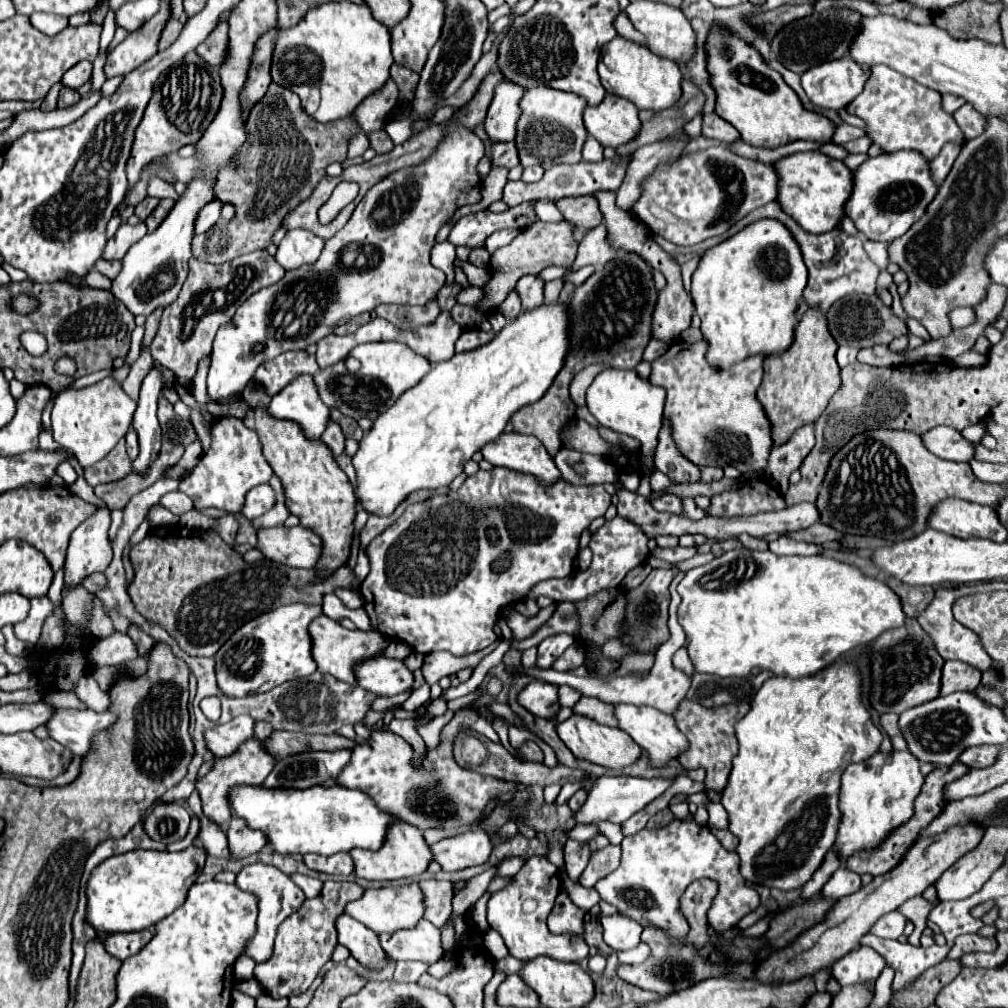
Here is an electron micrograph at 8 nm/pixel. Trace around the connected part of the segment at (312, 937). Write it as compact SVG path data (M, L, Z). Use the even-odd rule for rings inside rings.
M328 880L324 882L322 892L316 898L306 898L302 906L278 926L272 958L264 964L258 964L254 970L254 978L262 984L266 994L270 994L272 998L282 998L308 990L320 968L332 958L332 952L338 944L334 926L338 916L344 912L350 900L356 900L362 894L364 888L358 886L356 882Z

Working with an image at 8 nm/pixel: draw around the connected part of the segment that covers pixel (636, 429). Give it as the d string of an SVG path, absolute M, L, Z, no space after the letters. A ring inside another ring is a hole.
M608 368L600 372L586 392L586 404L590 414L606 428L614 432L628 434L642 444L642 482L638 488L640 496L650 496L650 474L654 472L654 450L658 444L658 432L662 428L662 412L664 412L666 392L660 386L650 384L648 380L638 378L634 370L614 370Z

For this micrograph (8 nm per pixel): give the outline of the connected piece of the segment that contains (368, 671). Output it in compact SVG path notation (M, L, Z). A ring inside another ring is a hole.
M376 656L360 662L354 672L358 678L358 686L376 696L396 696L412 692L414 674L400 660Z

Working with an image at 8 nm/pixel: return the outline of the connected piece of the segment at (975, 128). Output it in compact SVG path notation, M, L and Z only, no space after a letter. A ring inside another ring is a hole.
M968 102L954 112L954 120L960 126L960 130L964 132L966 140L982 134L982 130L984 130L984 118L982 118L982 114L978 114L978 110L974 110Z

